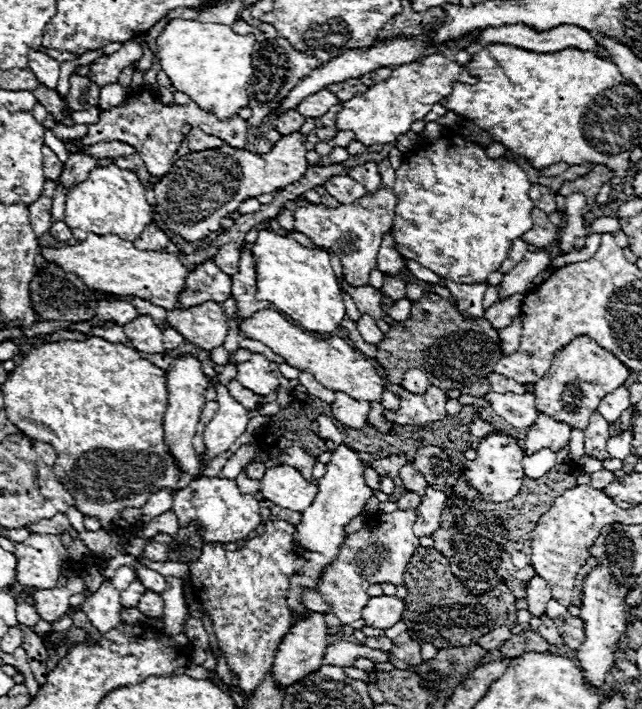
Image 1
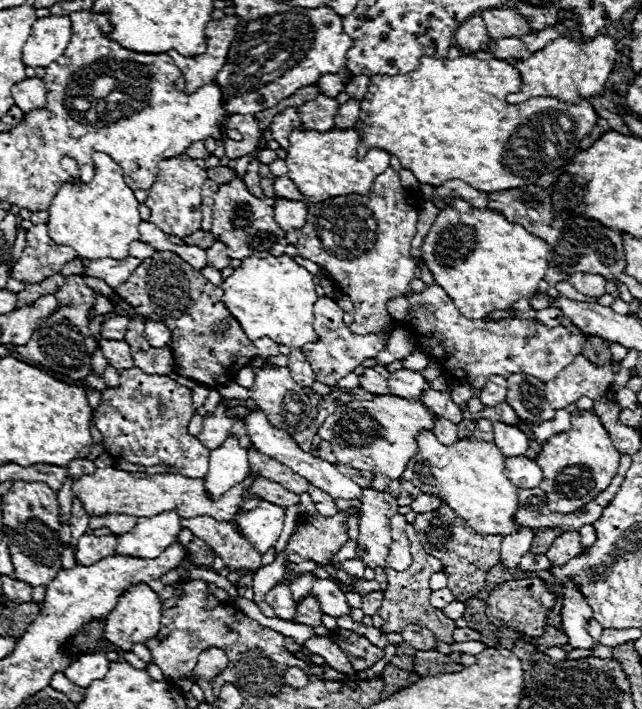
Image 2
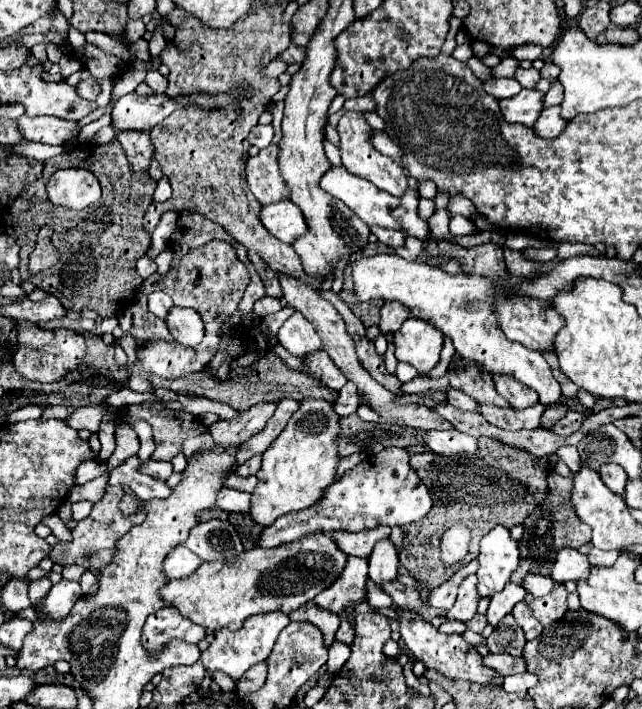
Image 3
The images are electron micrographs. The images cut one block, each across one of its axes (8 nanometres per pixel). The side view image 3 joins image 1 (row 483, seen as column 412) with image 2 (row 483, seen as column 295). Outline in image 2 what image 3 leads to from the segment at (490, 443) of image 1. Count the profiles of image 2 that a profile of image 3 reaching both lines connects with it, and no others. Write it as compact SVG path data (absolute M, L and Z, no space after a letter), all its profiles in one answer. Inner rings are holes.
M526 456L506 458L506 476L518 488L538 488L542 482L540 466Z

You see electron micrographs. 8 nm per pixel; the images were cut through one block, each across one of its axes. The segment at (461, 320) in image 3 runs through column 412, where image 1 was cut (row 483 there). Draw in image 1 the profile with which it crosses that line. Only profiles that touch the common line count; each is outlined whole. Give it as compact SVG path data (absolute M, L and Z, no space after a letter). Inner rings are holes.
M276 466L268 468L262 484L260 496L274 502L280 508L302 512L306 510L318 494L316 482L306 480L296 468L292 466Z

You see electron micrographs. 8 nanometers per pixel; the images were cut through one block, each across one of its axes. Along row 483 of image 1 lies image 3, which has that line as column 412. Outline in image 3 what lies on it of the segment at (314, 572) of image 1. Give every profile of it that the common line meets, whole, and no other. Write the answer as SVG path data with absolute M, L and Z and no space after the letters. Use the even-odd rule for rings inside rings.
M408 318L402 328L394 334L396 358L412 364L420 374L428 374L440 360L442 352L442 332L434 326Z

